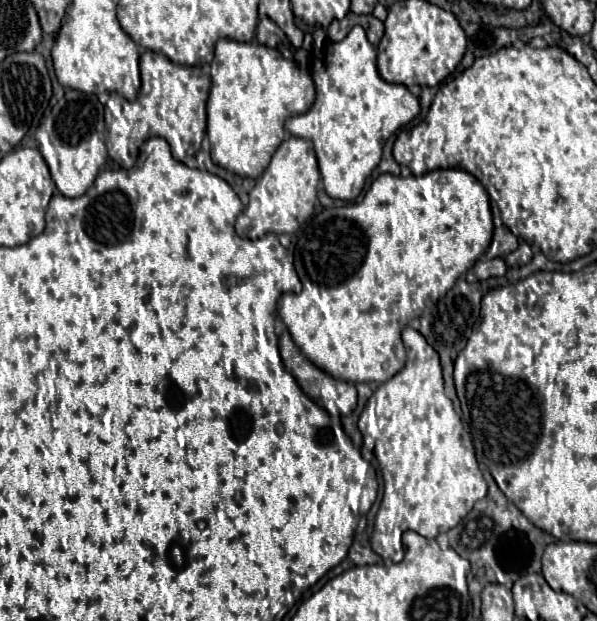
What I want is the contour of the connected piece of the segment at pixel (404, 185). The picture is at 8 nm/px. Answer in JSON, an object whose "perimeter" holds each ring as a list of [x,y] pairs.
{"perimeter":[[[433,170],[425,176],[393,176],[393,174],[381,174],[371,188],[367,190],[365,198],[357,204],[341,206],[341,208],[325,208],[323,212],[315,214],[311,220],[307,220],[299,232],[297,246],[295,246],[295,270],[301,278],[303,290],[297,298],[289,298],[289,292],[279,298],[277,312],[287,324],[287,330],[293,338],[293,342],[299,346],[299,350],[321,370],[329,372],[337,380],[345,382],[385,382],[391,376],[395,376],[405,366],[405,346],[401,342],[401,330],[419,316],[425,308],[431,308],[439,298],[445,296],[445,292],[455,284],[455,280],[467,272],[473,262],[485,254],[493,237],[493,216],[489,206],[489,196],[483,184],[471,176],[465,170]]]}

